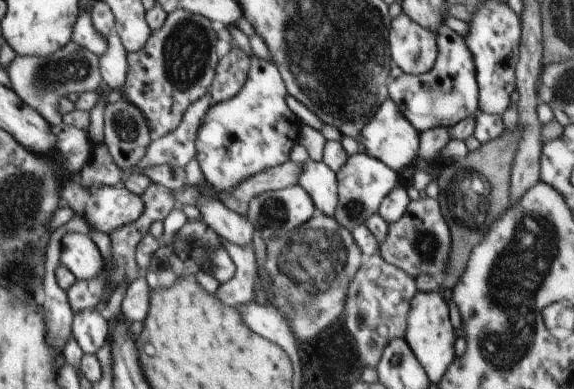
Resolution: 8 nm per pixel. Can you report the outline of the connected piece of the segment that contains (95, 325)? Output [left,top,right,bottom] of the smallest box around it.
[71,309,108,354]

